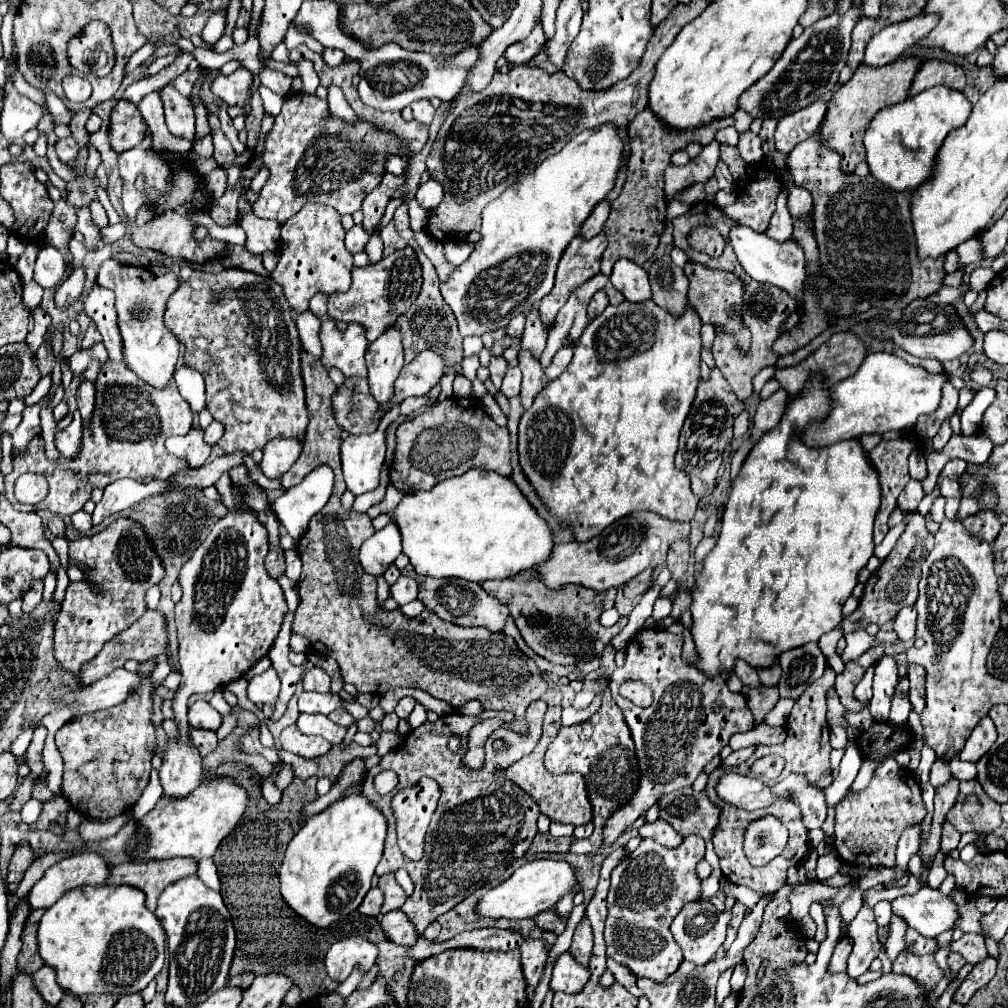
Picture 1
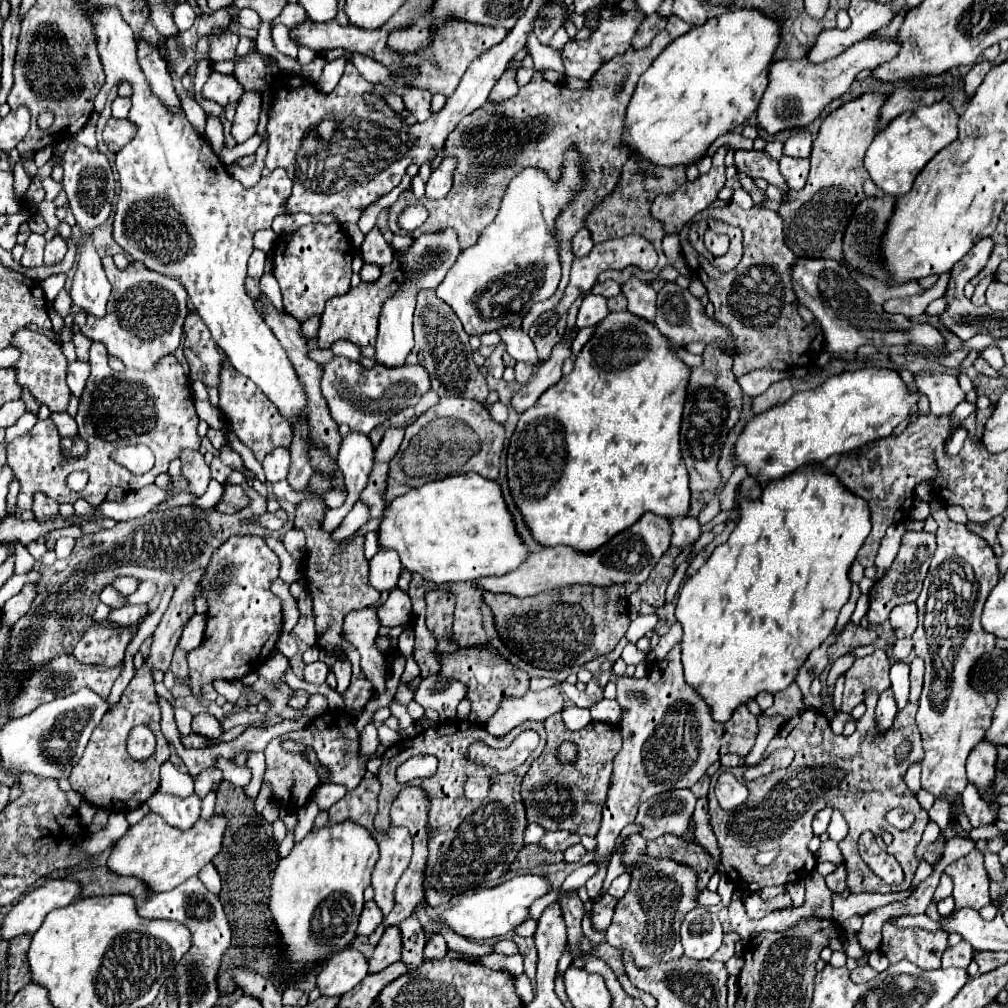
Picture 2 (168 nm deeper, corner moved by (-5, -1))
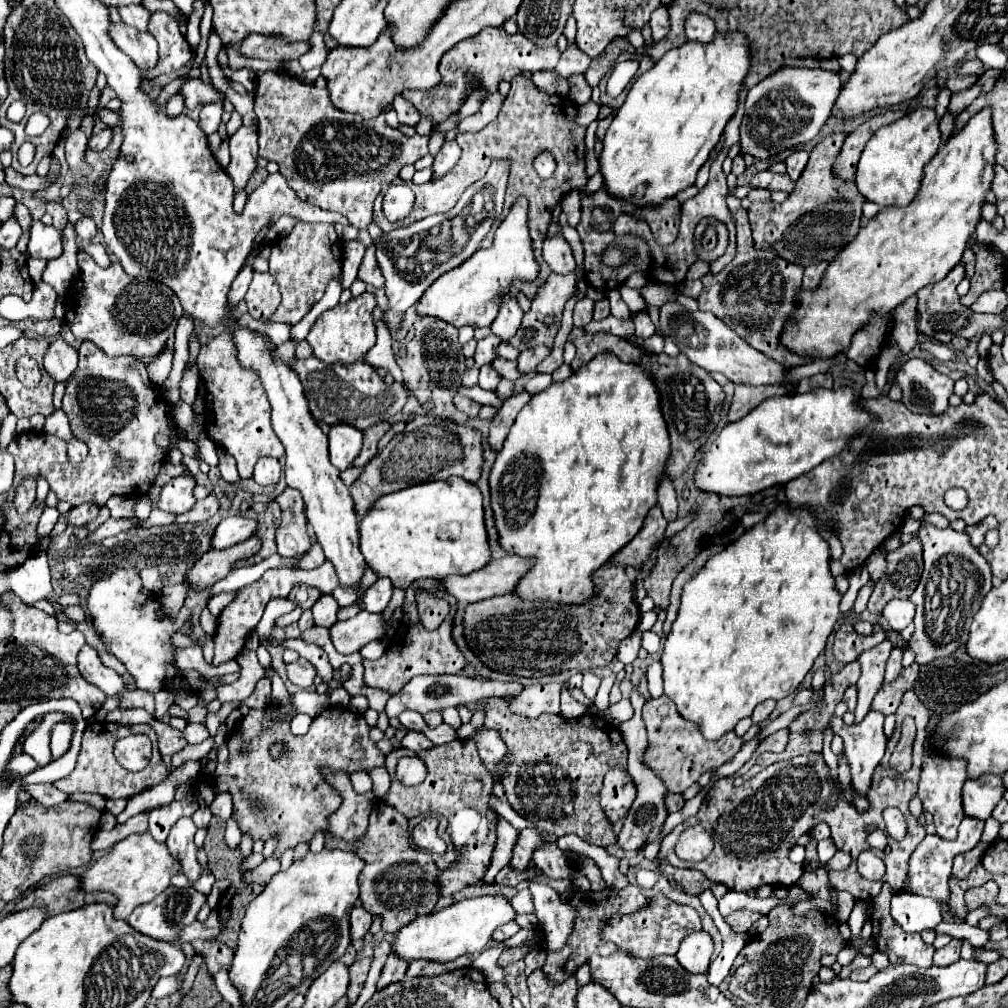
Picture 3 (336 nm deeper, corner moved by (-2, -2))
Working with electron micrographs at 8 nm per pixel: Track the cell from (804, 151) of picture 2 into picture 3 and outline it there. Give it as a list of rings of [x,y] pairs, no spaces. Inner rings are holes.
[[[795,150],[795,152],[785,160],[785,162],[787,162],[787,174],[789,174],[793,180],[797,180],[797,178],[801,176],[807,160],[809,160],[809,154],[807,154],[805,150]]]

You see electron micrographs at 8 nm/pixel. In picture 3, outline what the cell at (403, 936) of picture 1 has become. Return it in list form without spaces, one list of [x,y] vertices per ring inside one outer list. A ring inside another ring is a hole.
[[[359,958],[357,962],[353,962],[353,964],[349,966],[349,972],[351,972],[351,984],[349,984],[347,996],[349,996],[349,1002],[351,1002],[351,1004],[357,1000],[357,996],[359,996],[361,990],[363,990],[367,972],[369,972],[369,968],[371,968],[371,962],[373,962],[373,958]]]

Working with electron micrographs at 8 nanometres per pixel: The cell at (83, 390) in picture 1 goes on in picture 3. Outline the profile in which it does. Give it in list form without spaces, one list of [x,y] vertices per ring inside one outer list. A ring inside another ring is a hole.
[[[61,338],[51,342],[49,354],[45,354],[45,370],[57,380],[57,382],[67,382],[71,374],[77,370],[79,354],[73,350],[69,344],[65,344]]]

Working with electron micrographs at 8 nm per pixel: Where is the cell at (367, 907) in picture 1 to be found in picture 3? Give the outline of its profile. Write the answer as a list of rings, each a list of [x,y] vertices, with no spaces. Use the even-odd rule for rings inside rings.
[[[353,908],[351,912],[351,940],[361,940],[371,928],[373,916],[363,908]]]

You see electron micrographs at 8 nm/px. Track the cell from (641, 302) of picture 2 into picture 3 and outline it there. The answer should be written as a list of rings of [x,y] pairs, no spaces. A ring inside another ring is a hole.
[[[645,310],[635,312],[631,320],[633,320],[633,324],[635,324],[635,336],[639,336],[639,338],[649,338],[649,336],[655,334],[655,324],[651,322],[651,318],[649,318],[649,314],[647,314]]]

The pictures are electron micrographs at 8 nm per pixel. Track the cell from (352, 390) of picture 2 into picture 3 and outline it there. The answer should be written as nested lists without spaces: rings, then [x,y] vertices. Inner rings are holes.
[[[317,358],[307,360],[293,360],[293,370],[297,370],[305,396],[309,398],[309,410],[311,414],[329,424],[351,424],[357,430],[365,430],[377,422],[383,422],[387,418],[393,418],[397,412],[403,410],[409,388],[405,382],[393,382],[387,384],[369,364],[365,362],[353,362],[353,364],[325,364]]]

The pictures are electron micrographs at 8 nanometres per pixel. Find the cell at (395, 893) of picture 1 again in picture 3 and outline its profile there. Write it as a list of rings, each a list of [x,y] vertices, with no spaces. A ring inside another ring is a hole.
[[[377,804],[369,816],[369,830],[359,844],[345,844],[339,838],[327,834],[327,848],[353,848],[365,860],[365,872],[361,872],[359,888],[363,908],[371,914],[383,916],[383,930],[397,932],[421,914],[429,914],[439,900],[439,888],[435,884],[437,866],[433,858],[419,852],[409,842],[409,822],[407,818],[391,806]]]

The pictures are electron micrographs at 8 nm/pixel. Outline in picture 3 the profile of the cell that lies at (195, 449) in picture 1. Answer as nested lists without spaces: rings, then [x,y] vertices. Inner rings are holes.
[[[185,470],[185,474],[173,478],[169,484],[163,486],[157,506],[173,514],[183,514],[191,510],[195,504],[195,494],[193,494],[195,484],[197,484],[195,476],[189,470]]]

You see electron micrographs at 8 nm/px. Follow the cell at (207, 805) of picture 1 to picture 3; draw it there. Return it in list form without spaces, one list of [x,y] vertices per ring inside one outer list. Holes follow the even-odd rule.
[[[149,832],[131,834],[103,854],[87,872],[83,872],[85,890],[105,890],[119,898],[115,904],[117,918],[127,918],[133,908],[151,902],[157,894],[171,886],[171,878],[181,874],[181,862],[169,852],[165,842],[157,842]]]

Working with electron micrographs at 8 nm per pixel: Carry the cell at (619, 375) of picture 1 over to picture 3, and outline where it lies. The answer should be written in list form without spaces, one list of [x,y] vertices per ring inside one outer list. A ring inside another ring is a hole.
[[[613,352],[597,354],[593,360],[583,364],[577,372],[573,372],[567,380],[553,382],[547,390],[535,394],[529,400],[529,404],[521,410],[515,424],[511,426],[511,432],[505,438],[503,448],[497,454],[497,460],[495,460],[491,476],[489,476],[491,506],[495,512],[501,546],[511,554],[537,556],[537,564],[517,584],[515,592],[525,600],[545,598],[551,602],[553,600],[555,602],[585,602],[585,598],[589,598],[589,594],[593,592],[593,582],[591,582],[593,570],[601,568],[617,550],[621,550],[621,546],[625,546],[639,532],[647,512],[657,504],[657,488],[659,488],[659,482],[663,480],[663,476],[667,476],[665,468],[667,468],[669,452],[671,452],[669,432],[667,432],[667,424],[665,424],[665,418],[661,412],[659,390],[657,390],[657,384],[653,382],[653,374],[649,374],[645,368],[641,368],[633,362],[621,362]]]

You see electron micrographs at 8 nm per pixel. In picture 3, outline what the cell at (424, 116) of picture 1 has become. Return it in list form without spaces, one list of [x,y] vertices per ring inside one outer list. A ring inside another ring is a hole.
[[[397,94],[397,96],[393,98],[393,108],[395,108],[401,124],[411,124],[411,126],[415,126],[415,124],[419,122],[419,118],[421,118],[421,114],[415,110],[415,106],[413,106],[409,100],[405,100],[401,94]]]

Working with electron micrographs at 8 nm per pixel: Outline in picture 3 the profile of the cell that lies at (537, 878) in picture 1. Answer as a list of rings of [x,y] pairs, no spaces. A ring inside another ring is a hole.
[[[501,894],[459,900],[439,912],[431,912],[431,914],[425,914],[417,920],[409,922],[409,926],[403,926],[399,930],[395,942],[391,944],[391,948],[401,958],[407,958],[407,962],[417,960],[417,958],[449,962],[463,954],[483,952],[487,948],[487,944],[491,942],[495,928],[515,920],[515,916],[517,914],[515,914],[511,902]]]

